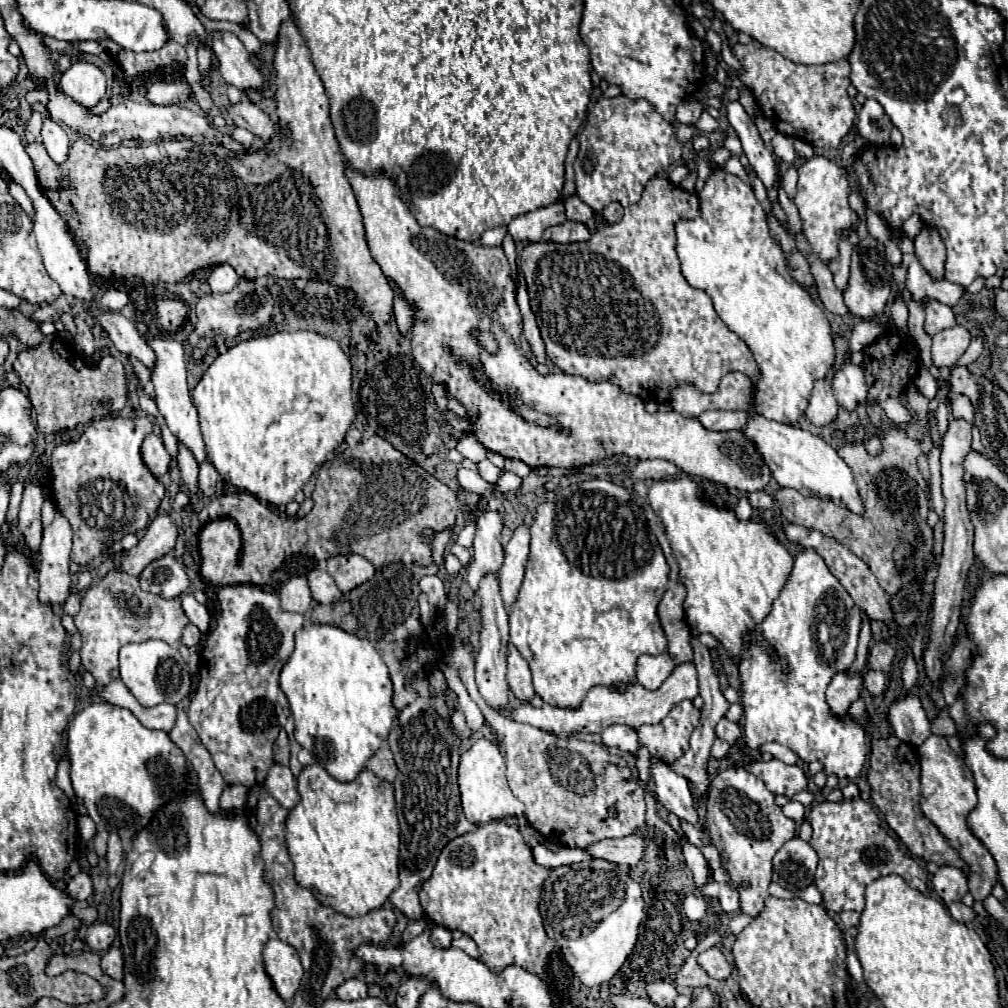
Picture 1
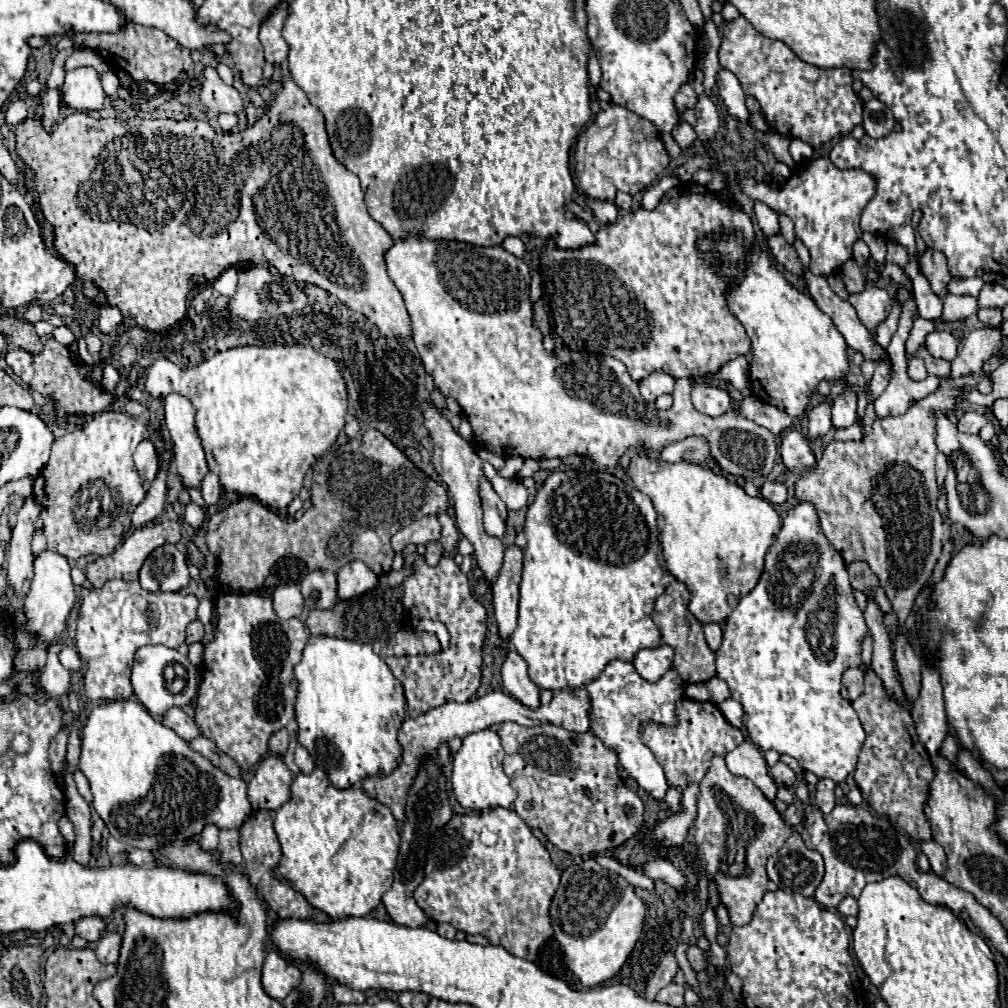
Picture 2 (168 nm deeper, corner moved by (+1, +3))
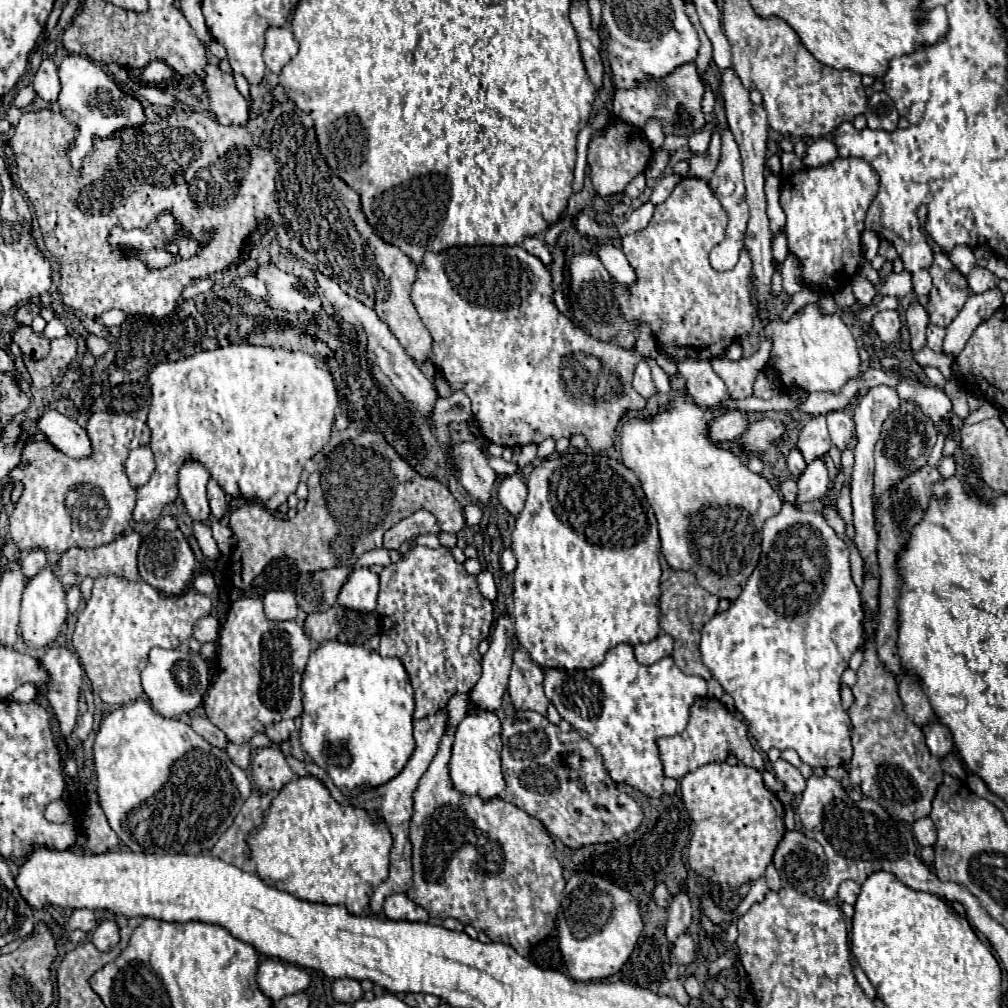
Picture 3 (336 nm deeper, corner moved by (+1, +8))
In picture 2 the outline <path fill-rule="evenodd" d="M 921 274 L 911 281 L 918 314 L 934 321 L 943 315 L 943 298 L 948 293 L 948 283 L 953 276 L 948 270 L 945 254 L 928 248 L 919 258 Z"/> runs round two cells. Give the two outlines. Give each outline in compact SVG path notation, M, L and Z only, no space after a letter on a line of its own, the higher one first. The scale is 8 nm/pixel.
M928 248L919 258L919 267L921 273L926 276L932 292L940 298L944 298L948 293L948 283L952 281L953 276L948 270L947 258L945 254L938 250Z
M918 274L911 281L914 290L914 300L916 301L918 314L925 320L934 321L941 319L943 315L943 298L932 292L930 282L924 274Z

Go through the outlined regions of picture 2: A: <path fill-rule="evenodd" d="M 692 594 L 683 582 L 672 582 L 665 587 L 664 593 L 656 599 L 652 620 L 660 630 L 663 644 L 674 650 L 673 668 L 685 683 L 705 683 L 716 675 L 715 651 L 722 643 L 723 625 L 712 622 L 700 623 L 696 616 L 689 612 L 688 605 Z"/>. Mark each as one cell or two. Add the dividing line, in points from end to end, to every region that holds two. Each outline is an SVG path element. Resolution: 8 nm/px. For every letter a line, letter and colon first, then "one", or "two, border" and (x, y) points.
A: two, border (703, 624), (702, 632), (705, 642), (714, 651)

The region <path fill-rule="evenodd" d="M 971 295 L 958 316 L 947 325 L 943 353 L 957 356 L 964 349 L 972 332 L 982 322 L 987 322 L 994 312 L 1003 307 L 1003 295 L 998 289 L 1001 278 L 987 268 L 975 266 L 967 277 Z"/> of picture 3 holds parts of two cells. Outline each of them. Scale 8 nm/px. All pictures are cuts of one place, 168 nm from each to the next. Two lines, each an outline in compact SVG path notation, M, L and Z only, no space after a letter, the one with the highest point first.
M975 266L967 280L971 294L980 295L984 294L985 291L998 288L1001 278L988 271L987 268Z
M998 288L980 295L969 295L958 316L945 328L943 353L953 356L961 353L978 325L987 322L994 312L998 312L998 309L1003 307L1002 299L1003 295Z

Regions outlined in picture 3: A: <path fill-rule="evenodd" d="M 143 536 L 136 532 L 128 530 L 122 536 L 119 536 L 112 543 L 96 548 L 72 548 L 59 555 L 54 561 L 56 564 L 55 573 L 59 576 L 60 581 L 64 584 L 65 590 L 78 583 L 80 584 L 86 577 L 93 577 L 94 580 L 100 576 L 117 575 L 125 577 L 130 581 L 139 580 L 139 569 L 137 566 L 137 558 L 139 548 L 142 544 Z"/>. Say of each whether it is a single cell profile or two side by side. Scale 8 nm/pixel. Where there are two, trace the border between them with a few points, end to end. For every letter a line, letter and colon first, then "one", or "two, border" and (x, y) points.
A: one

